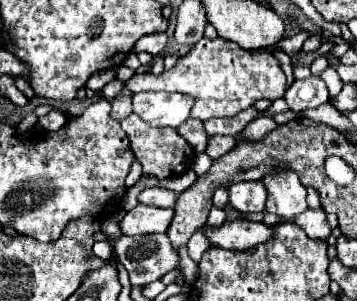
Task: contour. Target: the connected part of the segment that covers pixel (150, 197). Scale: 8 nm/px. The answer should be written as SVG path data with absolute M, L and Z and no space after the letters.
M146 188L138 194L138 202L146 206L156 206L156 208L174 208L176 194L166 188Z

